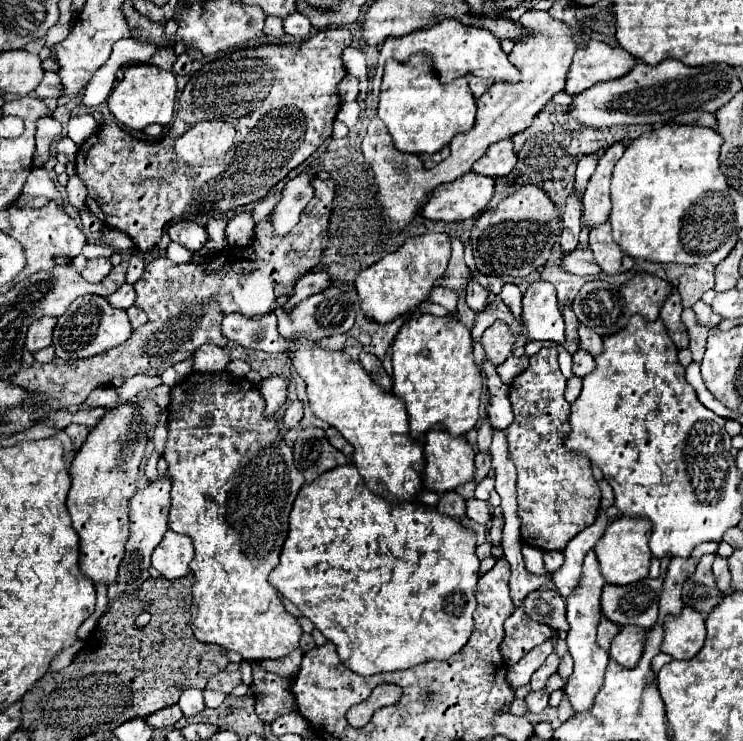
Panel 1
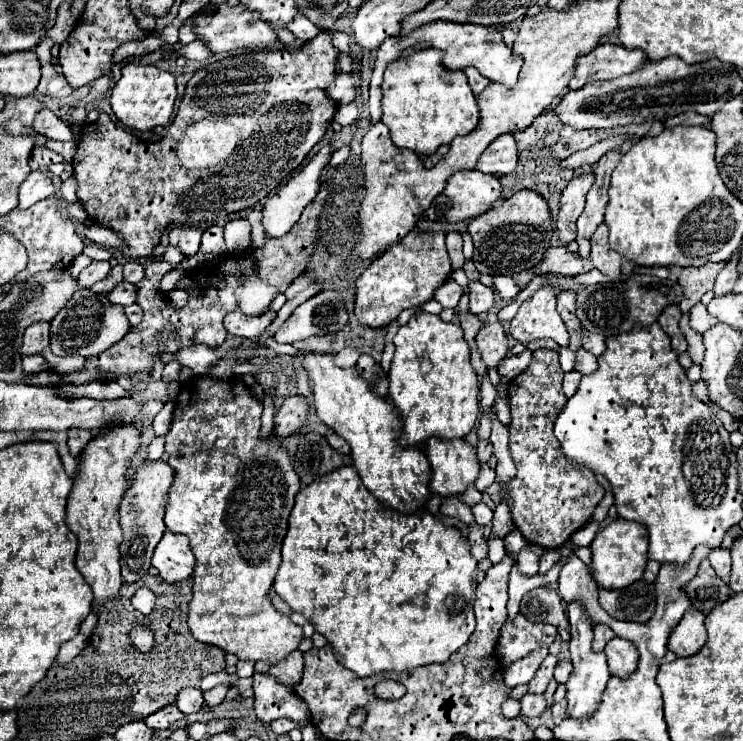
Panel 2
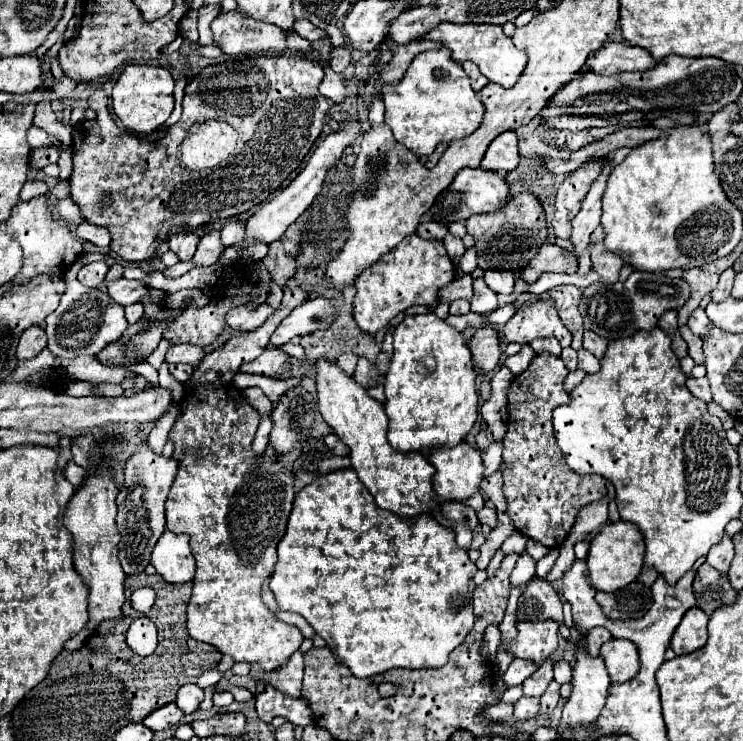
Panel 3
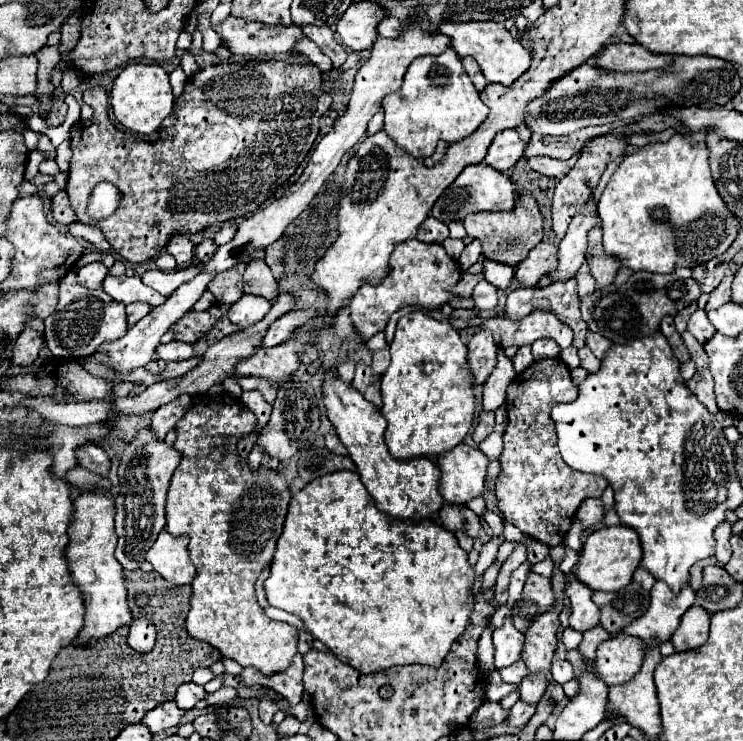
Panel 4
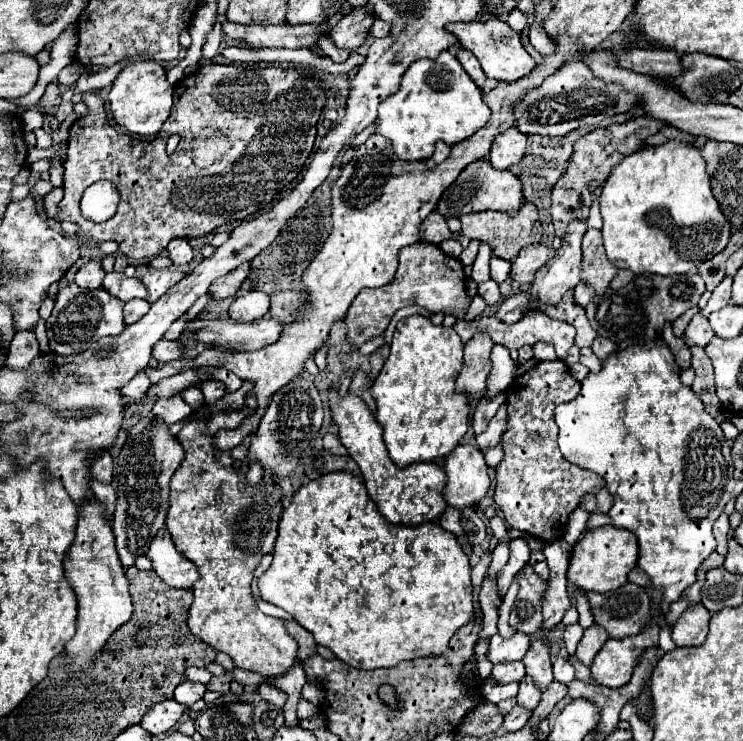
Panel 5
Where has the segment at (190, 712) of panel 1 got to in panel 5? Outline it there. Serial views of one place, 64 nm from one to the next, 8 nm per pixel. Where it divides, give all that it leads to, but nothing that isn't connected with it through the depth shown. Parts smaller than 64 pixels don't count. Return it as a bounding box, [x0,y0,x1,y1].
[174,680,206,706]

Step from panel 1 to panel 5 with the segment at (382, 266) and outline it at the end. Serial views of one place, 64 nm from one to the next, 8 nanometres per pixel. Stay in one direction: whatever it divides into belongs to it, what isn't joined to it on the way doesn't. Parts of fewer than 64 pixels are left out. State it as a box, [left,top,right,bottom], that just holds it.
[344,242,470,346]

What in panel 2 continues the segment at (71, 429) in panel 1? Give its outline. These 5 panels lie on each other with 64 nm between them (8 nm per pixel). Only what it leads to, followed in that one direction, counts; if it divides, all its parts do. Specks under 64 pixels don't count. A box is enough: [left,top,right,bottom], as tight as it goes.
[68,428,92,460]

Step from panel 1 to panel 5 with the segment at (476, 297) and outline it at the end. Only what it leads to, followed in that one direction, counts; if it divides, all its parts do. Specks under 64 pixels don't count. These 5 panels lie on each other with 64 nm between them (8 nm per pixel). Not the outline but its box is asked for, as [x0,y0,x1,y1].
[478,280,502,304]

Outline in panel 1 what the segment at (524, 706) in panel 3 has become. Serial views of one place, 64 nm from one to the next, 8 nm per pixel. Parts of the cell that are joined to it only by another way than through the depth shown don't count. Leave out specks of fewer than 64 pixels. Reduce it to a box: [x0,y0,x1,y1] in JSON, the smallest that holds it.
[524,690,548,714]

